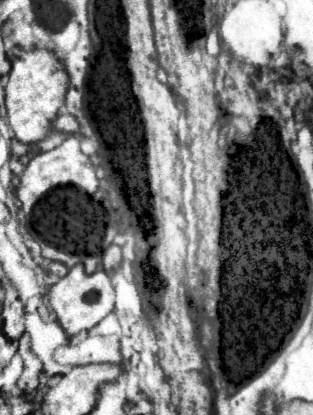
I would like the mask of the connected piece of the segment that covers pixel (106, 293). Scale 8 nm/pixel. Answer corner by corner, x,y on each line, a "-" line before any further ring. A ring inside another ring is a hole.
82,264
72,266
64,278
60,278
56,284
52,284
48,288
46,298
50,302
50,308
56,314
58,324
64,328
64,332
68,336
76,336
82,330
90,330
114,308
114,288
110,284
110,276
104,270
86,274

